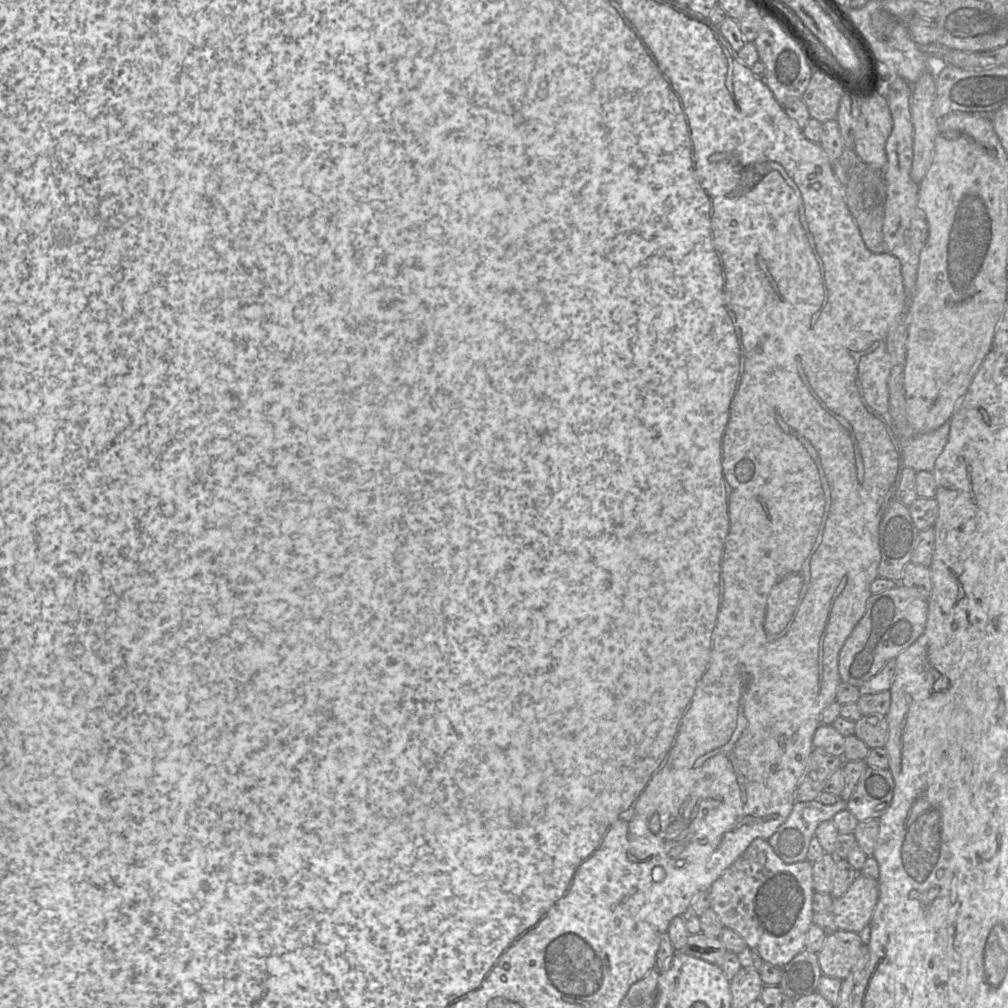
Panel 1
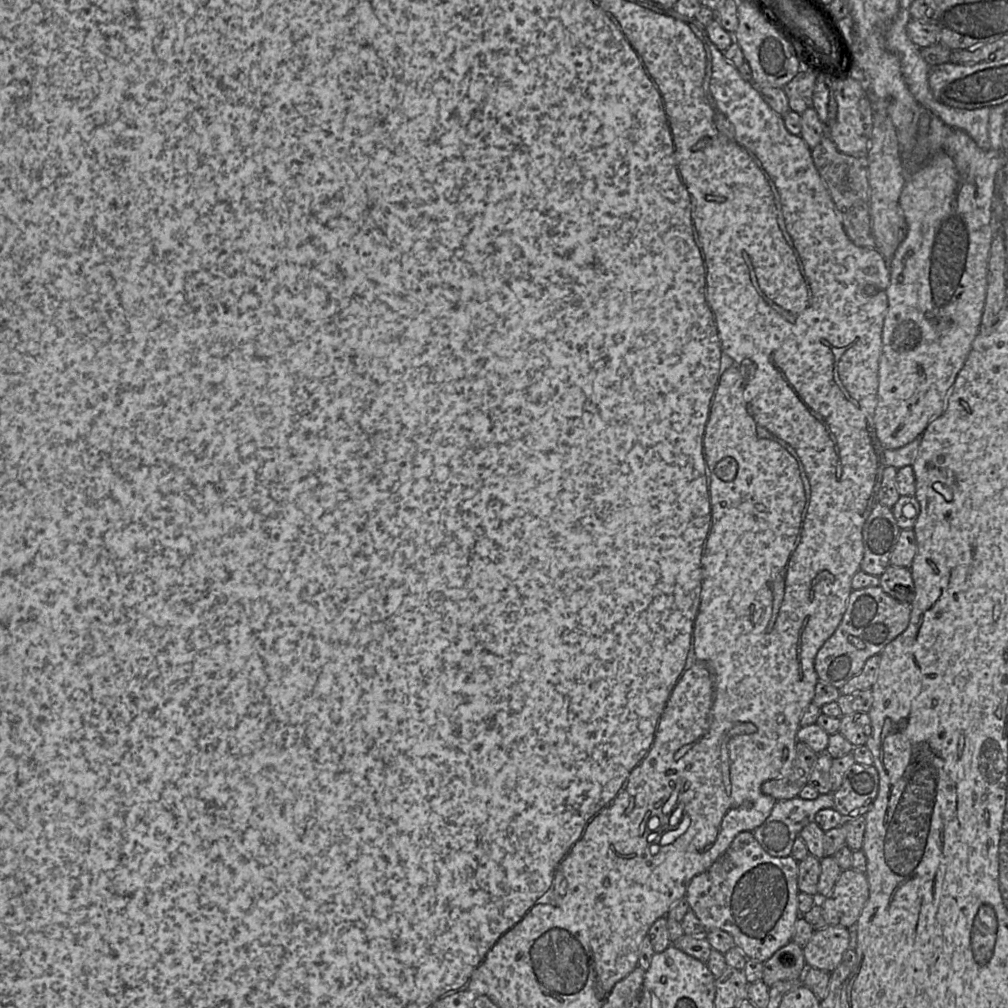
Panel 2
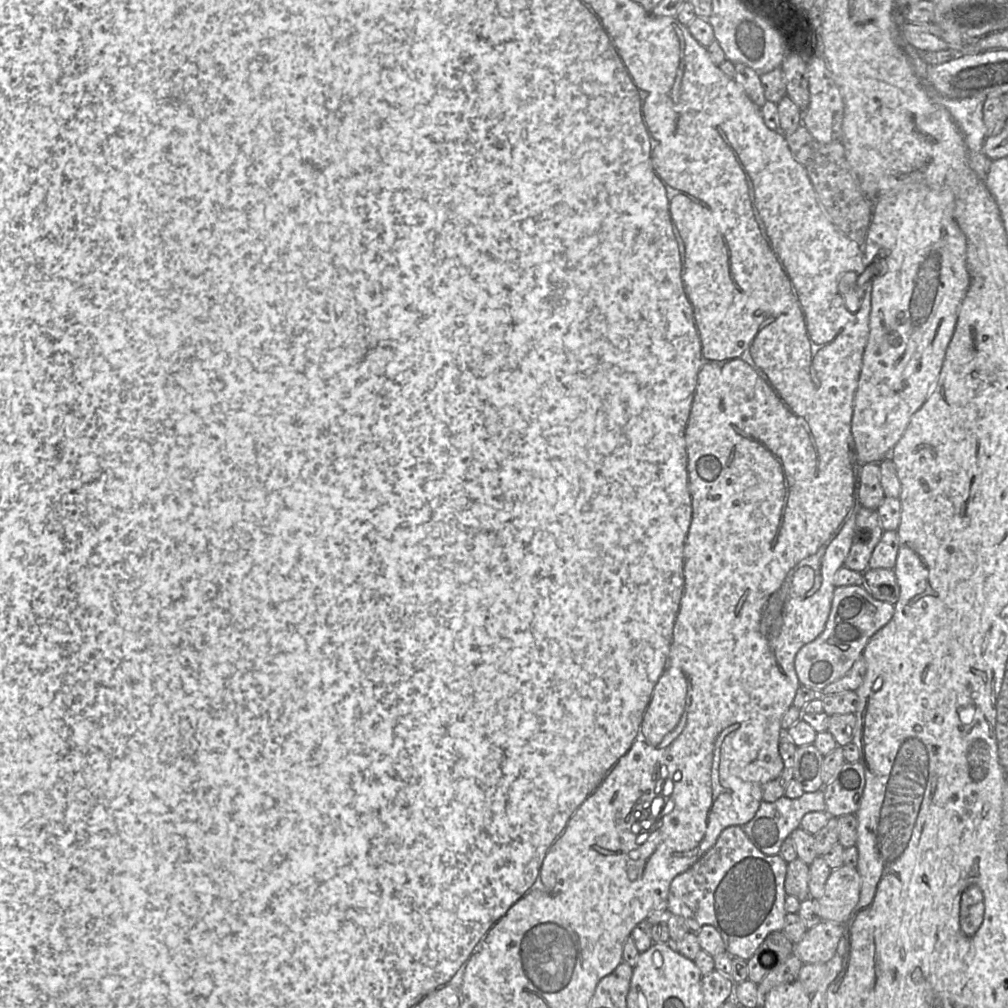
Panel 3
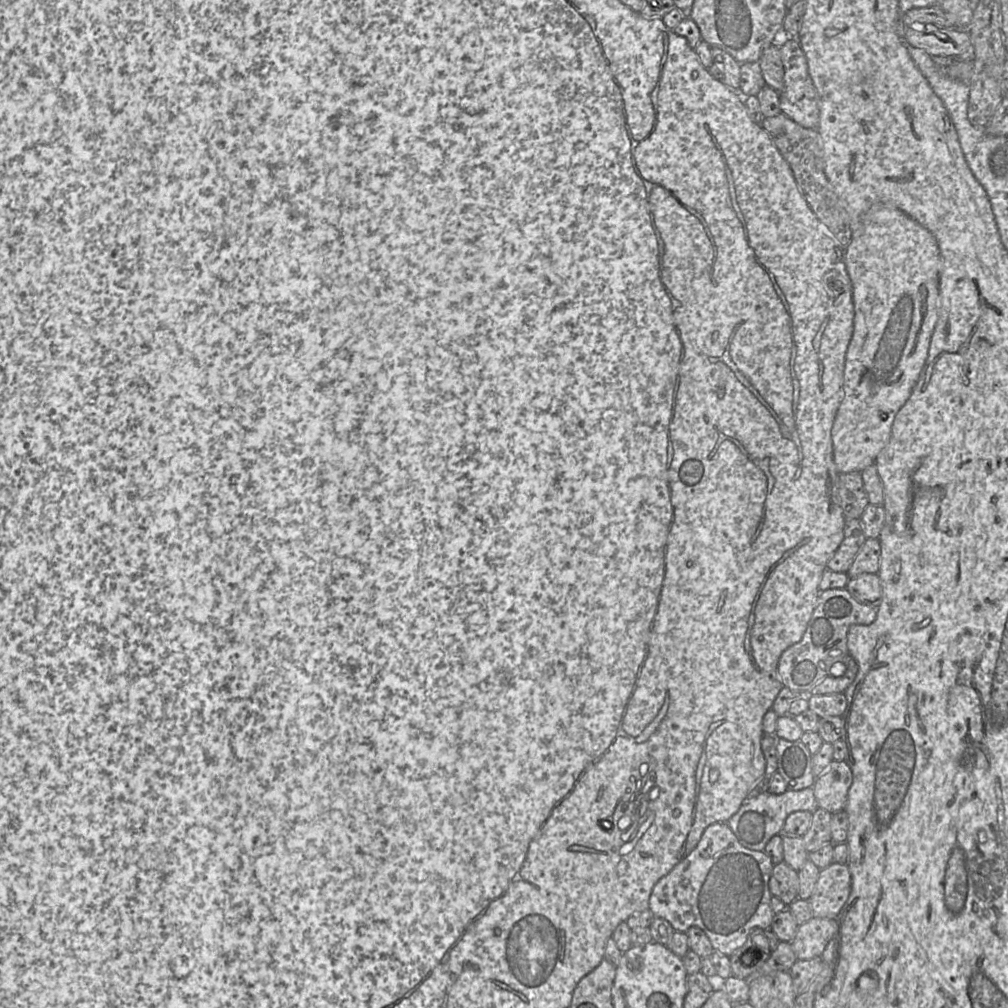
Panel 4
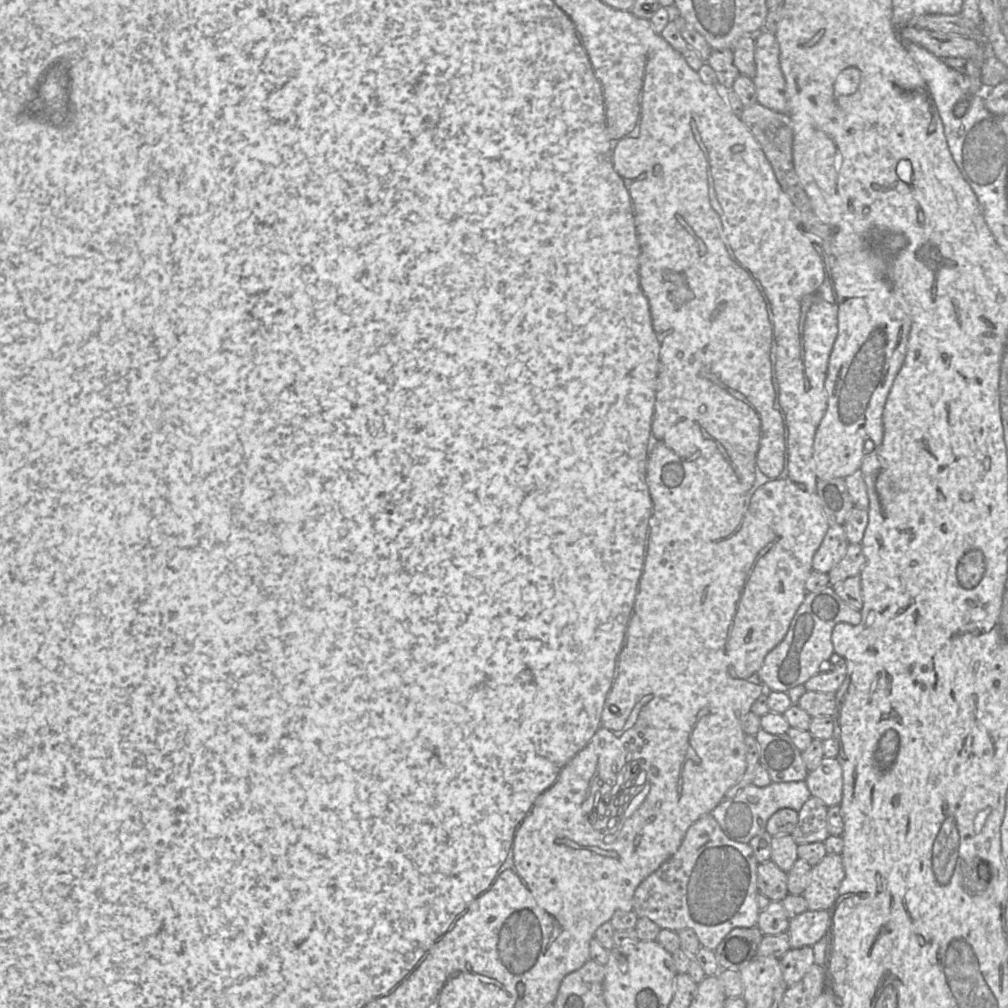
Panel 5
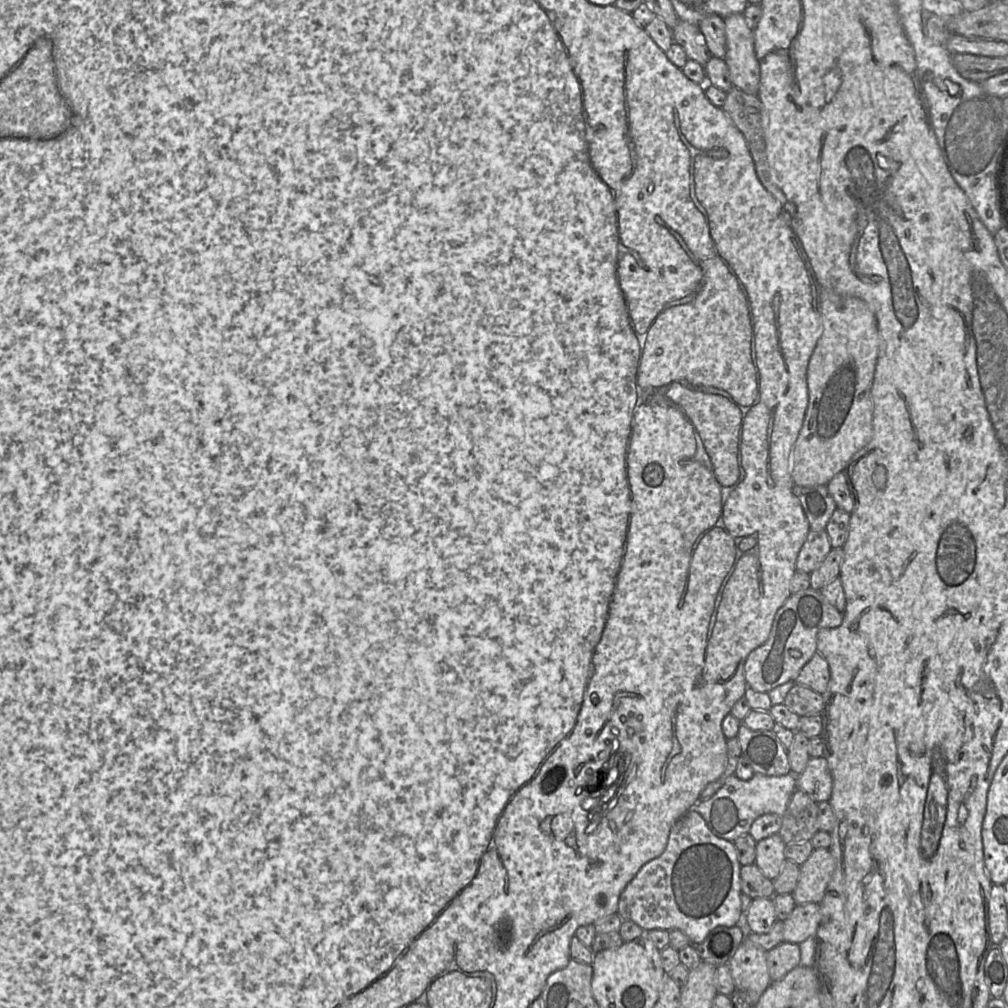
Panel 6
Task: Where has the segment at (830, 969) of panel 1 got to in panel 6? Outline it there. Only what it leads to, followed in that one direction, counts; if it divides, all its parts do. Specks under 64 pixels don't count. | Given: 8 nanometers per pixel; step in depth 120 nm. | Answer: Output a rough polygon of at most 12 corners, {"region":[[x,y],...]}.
{"region":[[819,903],[798,904],[783,920],[785,942],[814,937]]}

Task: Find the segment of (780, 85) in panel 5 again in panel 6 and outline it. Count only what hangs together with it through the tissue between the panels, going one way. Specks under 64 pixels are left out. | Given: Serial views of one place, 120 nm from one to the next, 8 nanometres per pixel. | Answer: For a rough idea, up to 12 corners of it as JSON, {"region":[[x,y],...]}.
{"region":[[724,17],[731,83],[750,95],[760,85],[754,27]]}

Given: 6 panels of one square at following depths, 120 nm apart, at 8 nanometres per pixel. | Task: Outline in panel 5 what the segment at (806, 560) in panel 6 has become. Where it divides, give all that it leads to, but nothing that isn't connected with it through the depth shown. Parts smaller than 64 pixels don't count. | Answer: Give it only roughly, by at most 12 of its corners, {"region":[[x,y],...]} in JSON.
{"region":[[830,525],[812,560],[828,573],[849,546],[843,525]]}

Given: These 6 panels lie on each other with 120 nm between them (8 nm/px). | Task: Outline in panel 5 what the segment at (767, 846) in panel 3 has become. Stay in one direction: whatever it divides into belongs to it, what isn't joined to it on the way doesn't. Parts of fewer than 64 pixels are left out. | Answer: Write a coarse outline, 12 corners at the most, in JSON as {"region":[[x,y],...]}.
{"region":[[805,781],[749,784],[710,814],[749,844],[782,808],[798,812]]}

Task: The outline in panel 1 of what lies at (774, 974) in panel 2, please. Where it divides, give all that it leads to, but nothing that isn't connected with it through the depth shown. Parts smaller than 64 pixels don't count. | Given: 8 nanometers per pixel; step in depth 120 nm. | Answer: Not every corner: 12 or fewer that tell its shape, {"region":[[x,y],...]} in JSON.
{"region":[[803,950],[782,968],[779,987],[792,1000],[817,992],[817,953]]}

